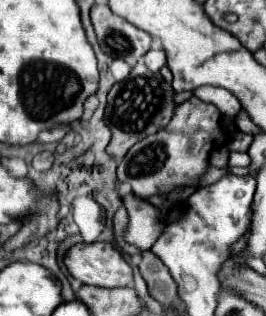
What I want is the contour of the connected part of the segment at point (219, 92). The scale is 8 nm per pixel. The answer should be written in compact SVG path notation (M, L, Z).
M198 87L192 93L194 93L194 97L216 105L222 111L222 115L226 115L230 119L234 119L236 113L242 109L240 99L234 93L230 93L226 89L220 89L220 87Z

